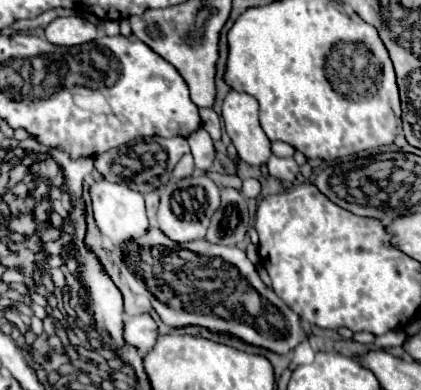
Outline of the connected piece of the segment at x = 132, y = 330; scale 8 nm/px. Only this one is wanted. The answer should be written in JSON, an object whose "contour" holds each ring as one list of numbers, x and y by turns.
{"contour":[[148,314,124,318,124,342,134,346,142,356,148,354,158,338,158,328]]}

